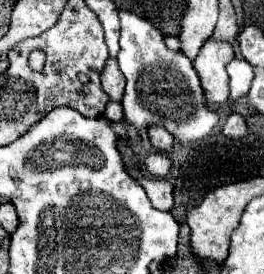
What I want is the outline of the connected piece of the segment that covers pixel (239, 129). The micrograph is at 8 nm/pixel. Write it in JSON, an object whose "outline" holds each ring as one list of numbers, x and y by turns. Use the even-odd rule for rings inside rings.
{"outline":[[232,112,228,118,226,118,226,124,224,124,224,130,222,130,228,138,244,138,244,134,248,132,246,128,246,122,240,114]]}

